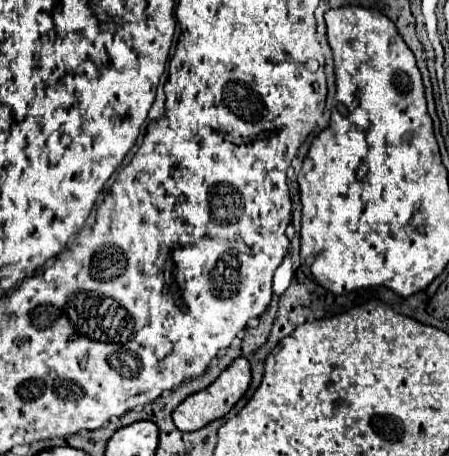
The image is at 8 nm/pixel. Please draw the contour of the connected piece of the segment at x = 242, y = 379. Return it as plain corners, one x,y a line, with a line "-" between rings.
238,357
228,369
222,371
222,375
220,375
210,387
206,387
204,391
198,391
198,393
194,393
194,395
190,395
188,399
184,399
184,401
176,407
176,411
172,413
176,427
178,427
180,431
196,431
196,429
202,429
204,425
208,425
208,423
212,423
212,421
224,417
224,415
242,399
242,395
248,391
250,379
252,379
252,373
250,373
250,363
248,363
248,359

